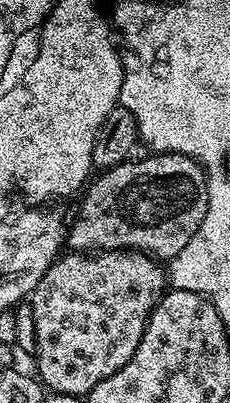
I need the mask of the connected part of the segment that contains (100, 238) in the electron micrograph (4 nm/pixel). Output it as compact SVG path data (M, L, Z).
M176 152L147 154L144 160L134 160L106 169L100 175L103 176L100 180L92 179L86 185L79 213L76 214L75 221L70 221L69 224L65 241L68 249L146 250L156 260L170 262L177 254L181 254L181 250L185 250L185 246L189 246L189 238L197 234L207 213L209 194L206 170L195 161L194 156L182 156Z

